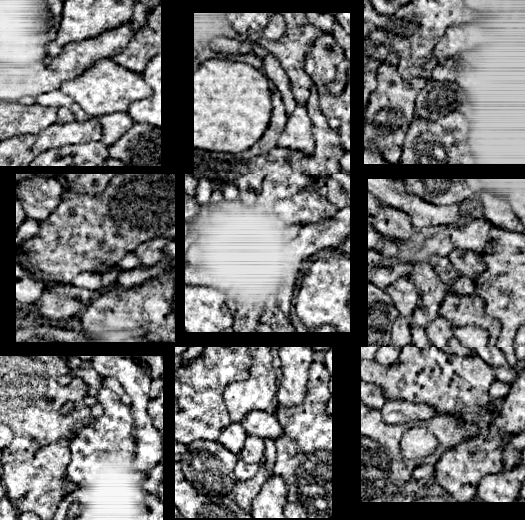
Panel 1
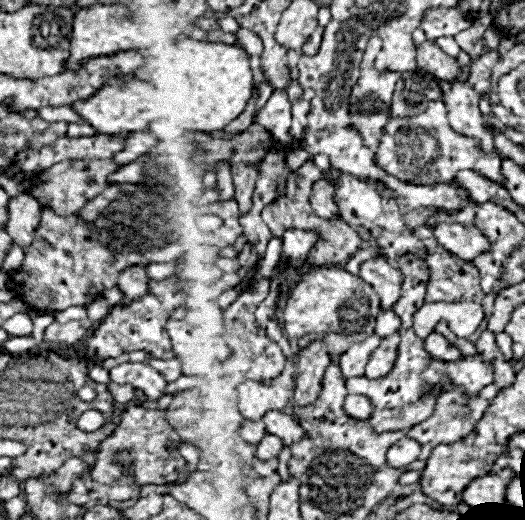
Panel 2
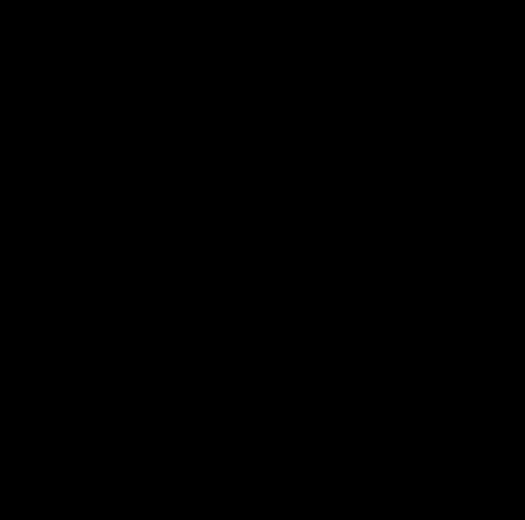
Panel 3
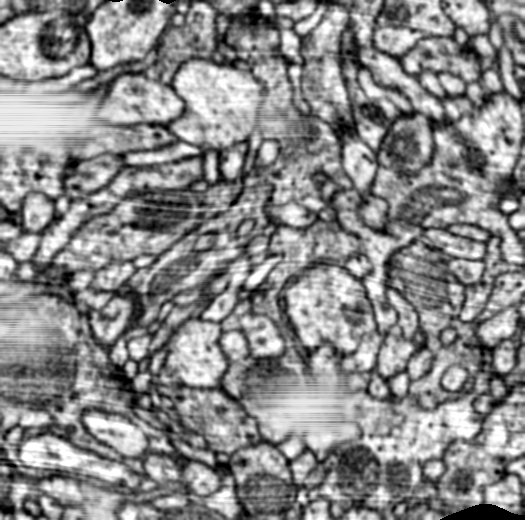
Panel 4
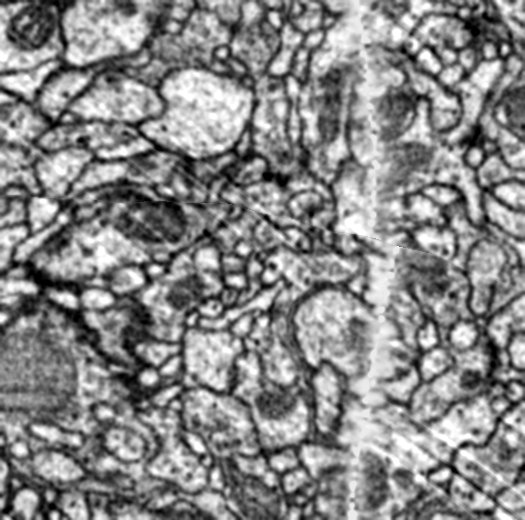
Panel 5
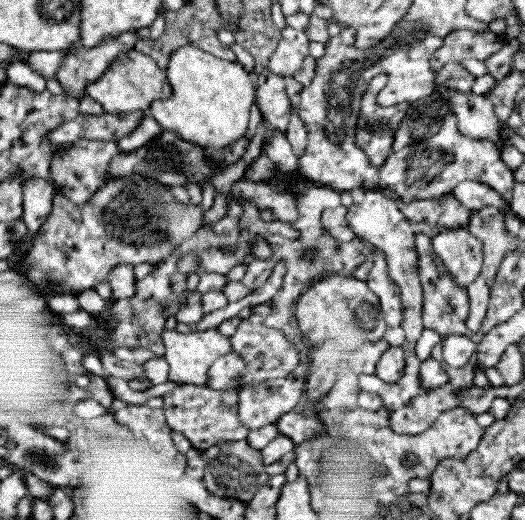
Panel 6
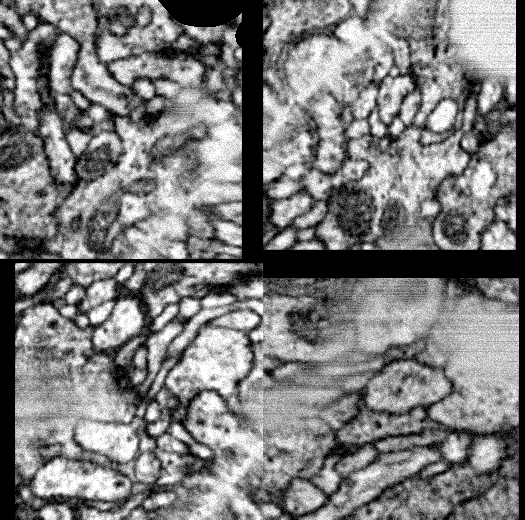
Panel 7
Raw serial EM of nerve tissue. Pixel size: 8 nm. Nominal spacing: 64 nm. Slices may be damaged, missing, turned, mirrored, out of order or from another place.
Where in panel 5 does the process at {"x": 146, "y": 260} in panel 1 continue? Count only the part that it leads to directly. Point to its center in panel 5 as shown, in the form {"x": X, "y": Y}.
{"x": 126, "y": 281}

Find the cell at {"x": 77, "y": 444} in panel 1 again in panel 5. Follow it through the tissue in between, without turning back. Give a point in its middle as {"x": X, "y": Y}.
{"x": 179, "y": 467}

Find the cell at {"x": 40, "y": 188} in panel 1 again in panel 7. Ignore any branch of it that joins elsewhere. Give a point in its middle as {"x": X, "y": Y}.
{"x": 306, "y": 497}

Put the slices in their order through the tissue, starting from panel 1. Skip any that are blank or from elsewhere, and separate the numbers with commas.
1, 2, 6, 5, 4, 7

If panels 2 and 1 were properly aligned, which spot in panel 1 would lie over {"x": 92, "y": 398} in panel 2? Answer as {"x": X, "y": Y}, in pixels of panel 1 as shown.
{"x": 71, "y": 387}

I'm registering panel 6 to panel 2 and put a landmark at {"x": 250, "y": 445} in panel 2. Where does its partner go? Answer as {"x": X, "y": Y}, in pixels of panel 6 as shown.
{"x": 254, "y": 448}

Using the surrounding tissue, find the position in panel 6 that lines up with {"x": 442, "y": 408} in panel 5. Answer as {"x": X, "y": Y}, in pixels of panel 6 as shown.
{"x": 430, "y": 419}

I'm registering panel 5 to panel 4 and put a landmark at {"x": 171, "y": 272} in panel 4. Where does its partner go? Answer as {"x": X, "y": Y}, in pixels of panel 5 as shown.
{"x": 185, "y": 285}

